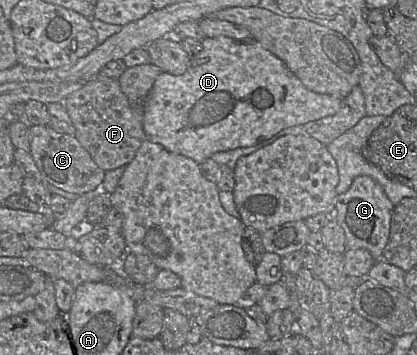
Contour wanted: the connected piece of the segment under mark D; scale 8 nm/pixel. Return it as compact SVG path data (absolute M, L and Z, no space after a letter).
M217 36L214 38L204 37L201 40L201 45L202 50L195 56L191 57L190 66L184 74L174 76L169 73L162 72L156 78L143 105L143 130L146 134L146 139L153 143L160 144L170 152L188 157L194 160L198 165L204 160L210 158L211 155L216 152L255 145L272 137L285 128L301 125L333 115L341 107L342 99L344 97L316 93L307 89L279 58L265 49L257 40L253 38L236 40L225 36Z

